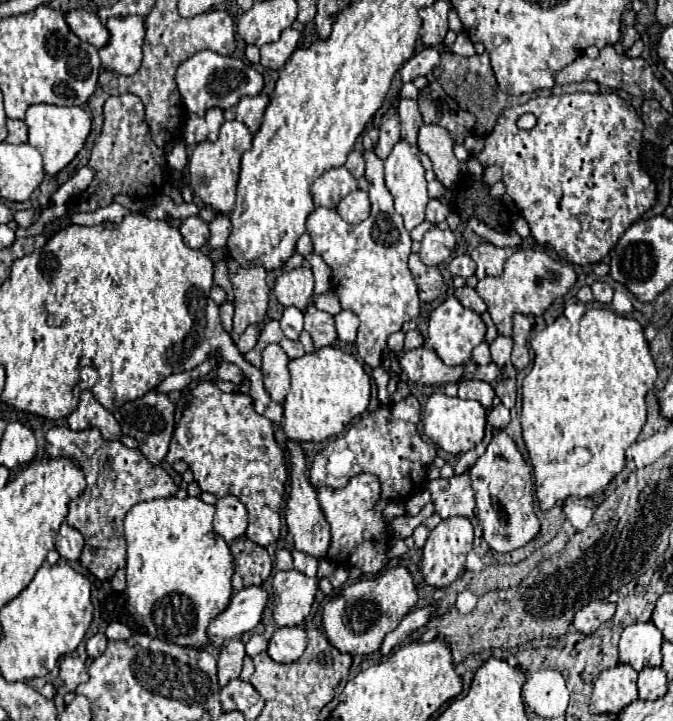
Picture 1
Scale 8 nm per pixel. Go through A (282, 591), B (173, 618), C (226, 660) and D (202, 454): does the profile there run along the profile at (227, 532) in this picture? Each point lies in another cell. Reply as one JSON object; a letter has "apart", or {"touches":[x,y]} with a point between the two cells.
{"A":"apart","B":{"touches":[214,530]},"C":"apart","D":{"touches":[244,506]}}

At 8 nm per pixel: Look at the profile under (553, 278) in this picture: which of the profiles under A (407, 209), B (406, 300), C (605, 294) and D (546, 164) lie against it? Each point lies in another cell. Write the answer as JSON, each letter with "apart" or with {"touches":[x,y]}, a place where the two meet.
{"A":"apart","B":"apart","C":"apart","D":{"touches":[567,261]}}

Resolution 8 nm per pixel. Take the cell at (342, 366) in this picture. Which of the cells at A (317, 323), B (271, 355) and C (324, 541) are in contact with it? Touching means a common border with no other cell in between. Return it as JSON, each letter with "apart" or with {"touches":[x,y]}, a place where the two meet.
{"A":{"touches":[324,346]},"B":{"touches":[289,381]},"C":{"touches":[296,441]}}

